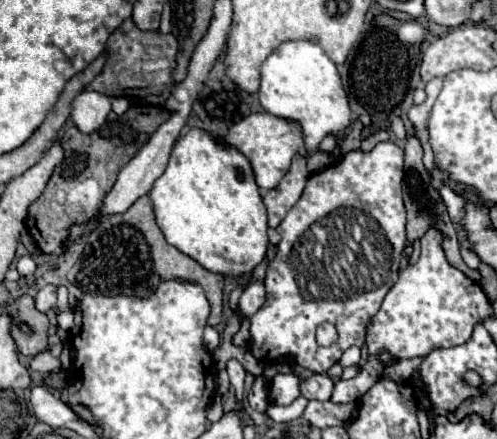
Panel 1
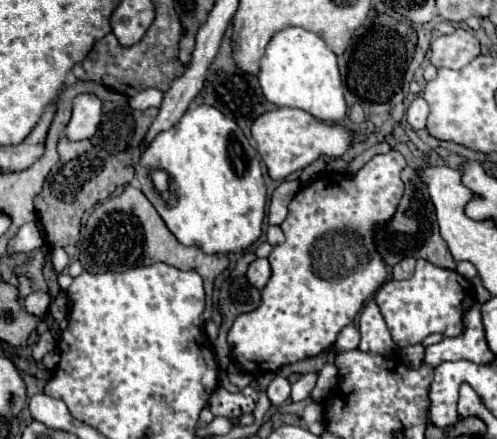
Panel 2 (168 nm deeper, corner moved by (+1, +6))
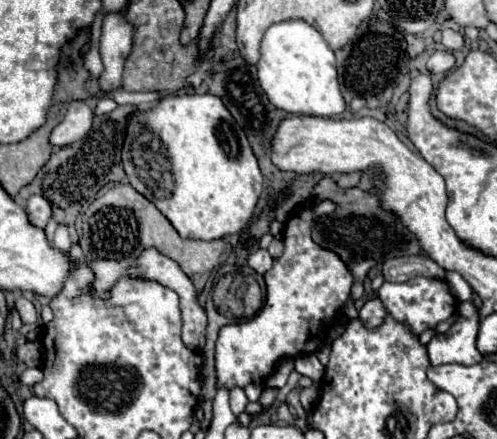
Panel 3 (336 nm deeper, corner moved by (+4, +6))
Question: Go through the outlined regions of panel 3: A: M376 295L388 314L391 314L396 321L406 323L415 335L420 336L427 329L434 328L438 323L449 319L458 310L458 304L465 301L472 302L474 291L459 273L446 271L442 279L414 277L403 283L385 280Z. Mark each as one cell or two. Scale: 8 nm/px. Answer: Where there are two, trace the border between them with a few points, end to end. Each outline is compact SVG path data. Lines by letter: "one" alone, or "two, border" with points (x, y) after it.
A: two, border (441, 280), (447, 285), (458, 303)

